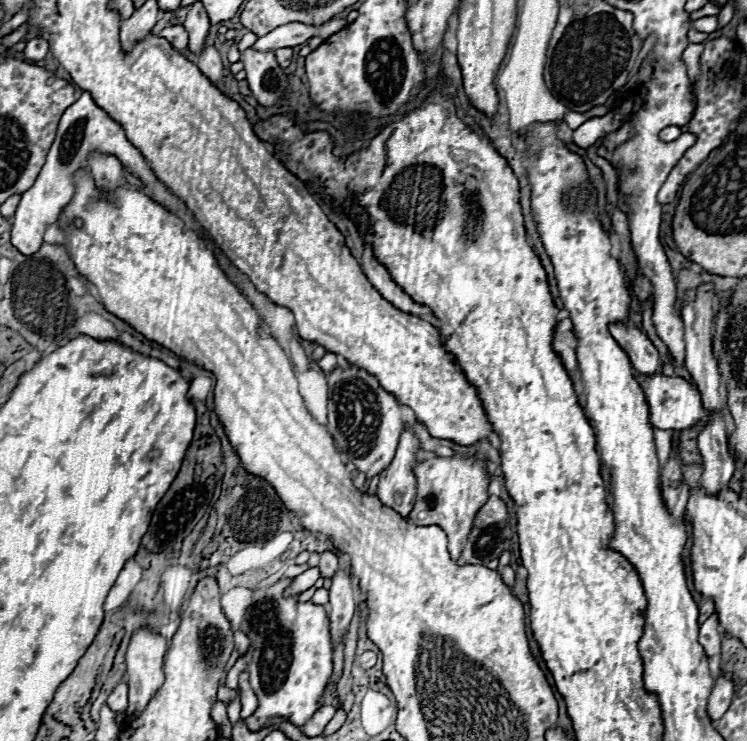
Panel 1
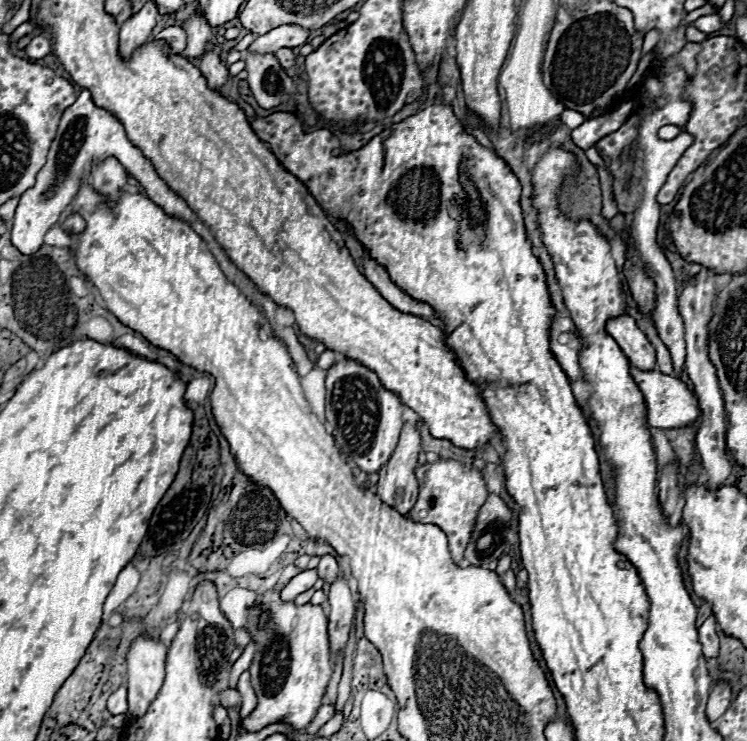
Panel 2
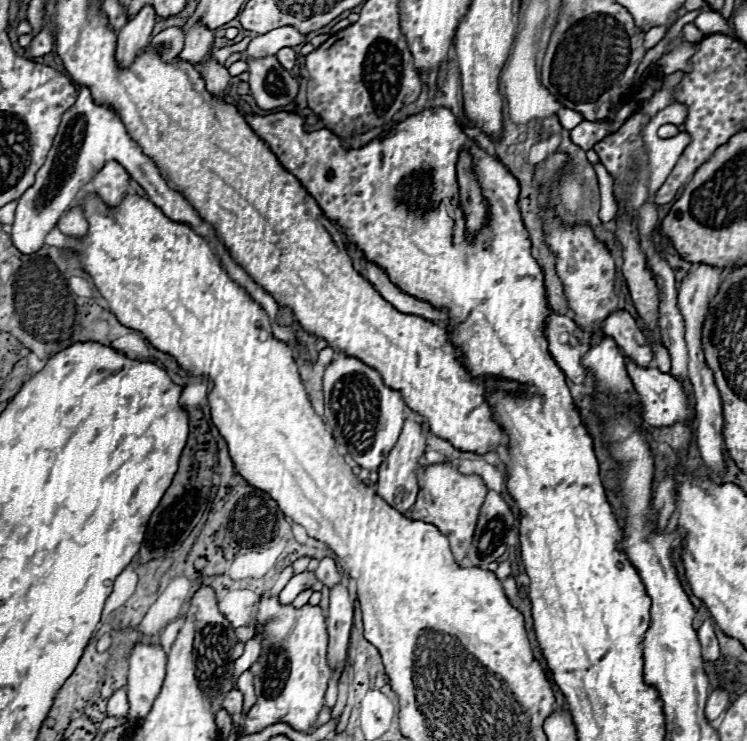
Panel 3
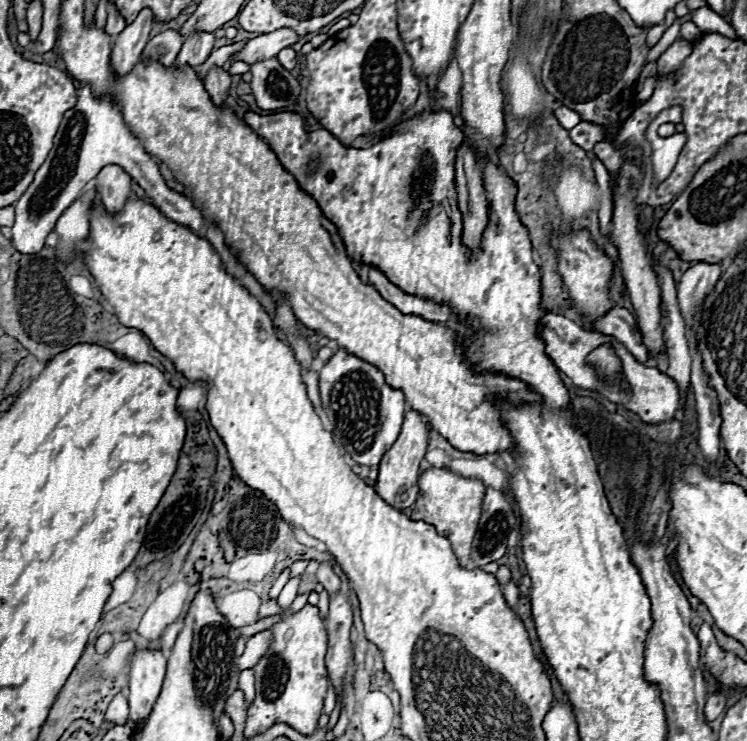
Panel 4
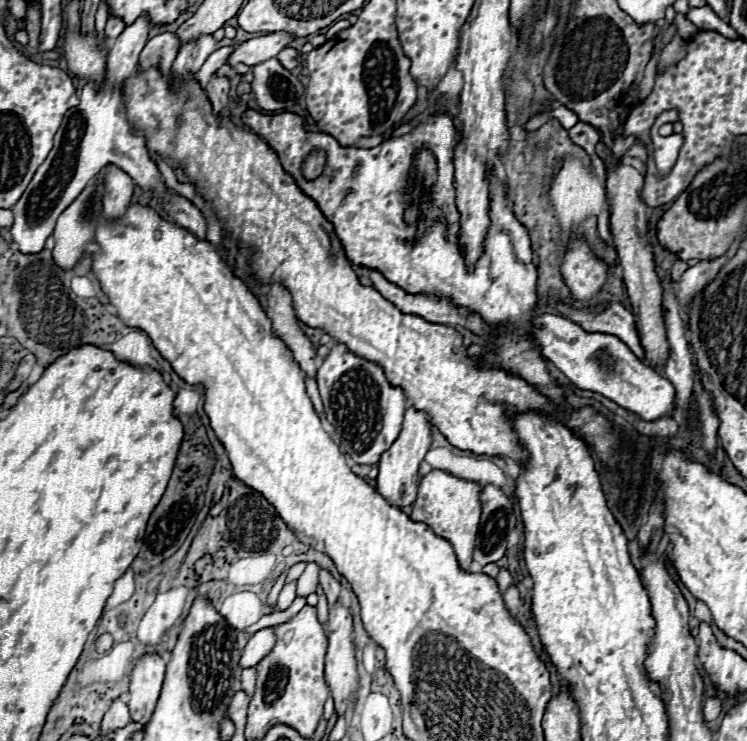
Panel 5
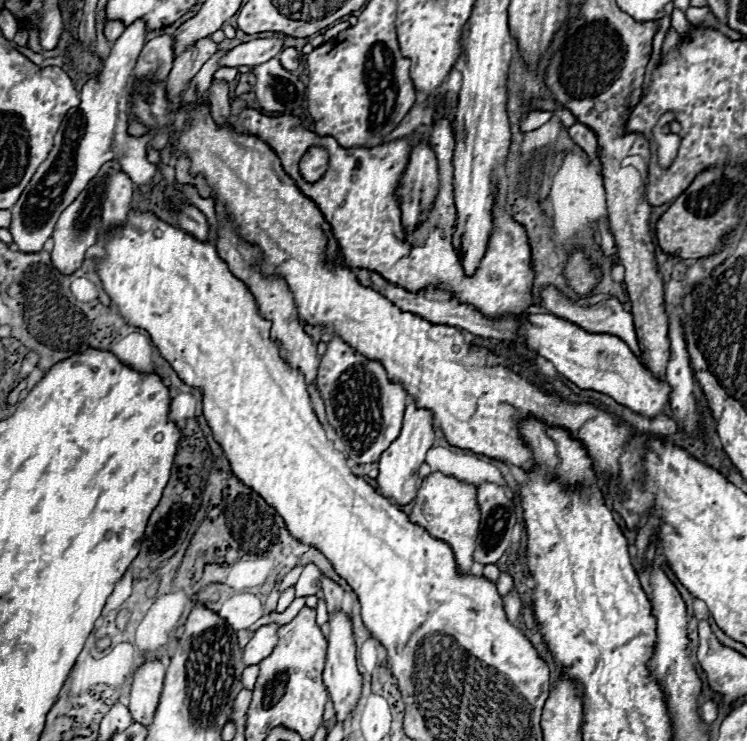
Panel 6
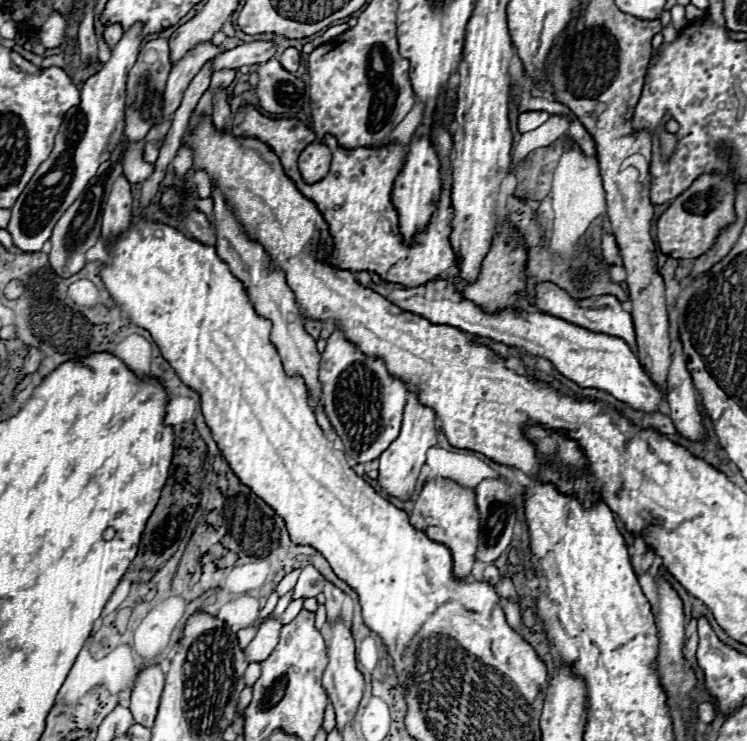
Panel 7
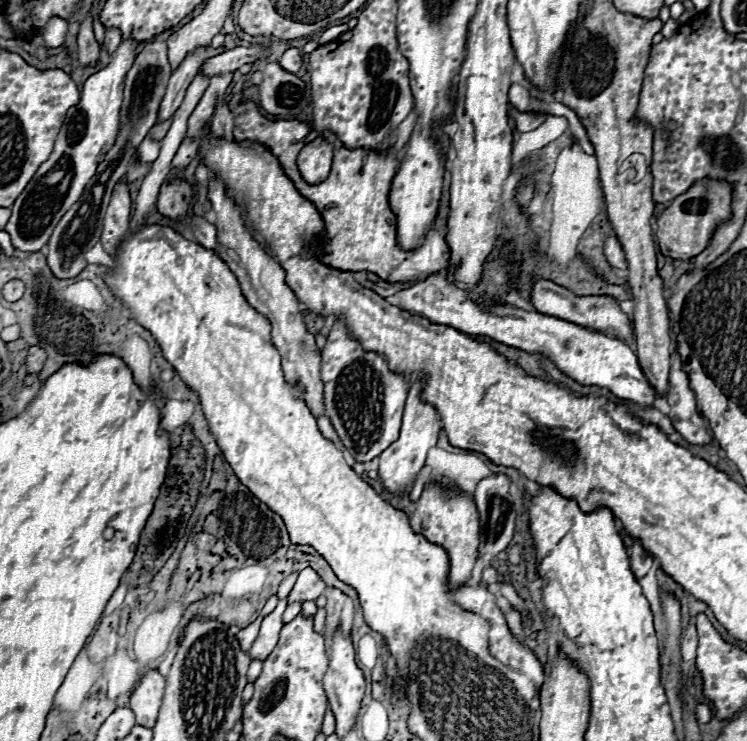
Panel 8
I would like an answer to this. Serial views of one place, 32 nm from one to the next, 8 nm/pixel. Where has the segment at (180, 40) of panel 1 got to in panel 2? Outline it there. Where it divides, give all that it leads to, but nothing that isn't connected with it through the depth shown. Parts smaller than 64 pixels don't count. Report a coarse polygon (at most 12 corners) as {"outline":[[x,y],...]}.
{"outline":[[180,26],[164,28],[156,40],[170,46],[170,54],[180,54],[186,32]]}

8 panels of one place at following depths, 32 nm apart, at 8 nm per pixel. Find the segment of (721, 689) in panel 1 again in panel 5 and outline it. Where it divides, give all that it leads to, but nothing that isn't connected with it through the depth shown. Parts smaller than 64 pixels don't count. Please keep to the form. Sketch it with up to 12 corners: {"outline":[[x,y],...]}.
{"outline":[[708,698],[702,708],[706,722],[716,720],[722,698]]}

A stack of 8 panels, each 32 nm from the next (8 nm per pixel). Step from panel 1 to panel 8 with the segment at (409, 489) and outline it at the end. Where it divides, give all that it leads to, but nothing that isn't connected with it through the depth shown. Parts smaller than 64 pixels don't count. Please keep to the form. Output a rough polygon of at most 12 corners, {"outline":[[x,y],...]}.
{"outline":[[412,382],[400,438],[380,454],[380,482],[408,494],[442,430]]}

